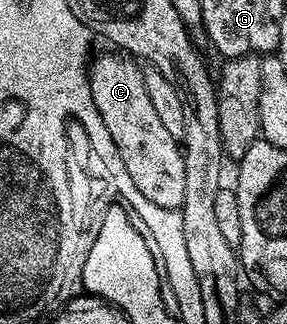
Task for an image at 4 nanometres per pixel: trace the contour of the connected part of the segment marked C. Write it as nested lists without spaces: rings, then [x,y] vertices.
[[[96,55],[89,64],[91,93],[97,114],[101,114],[101,122],[105,122],[113,142],[117,142],[121,162],[125,162],[125,170],[129,170],[129,178],[133,178],[137,190],[141,190],[141,194],[156,206],[182,209],[185,202],[185,162],[180,141],[165,130],[151,105],[149,93],[145,90],[143,68],[126,55],[115,55],[119,56]]]

